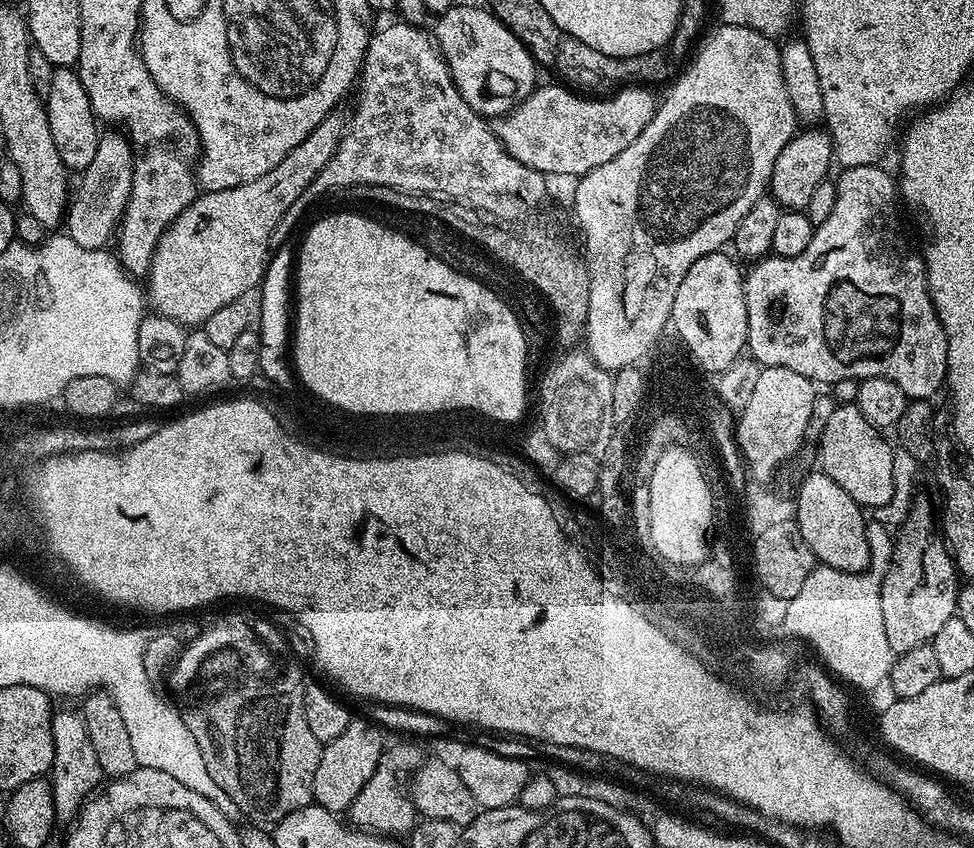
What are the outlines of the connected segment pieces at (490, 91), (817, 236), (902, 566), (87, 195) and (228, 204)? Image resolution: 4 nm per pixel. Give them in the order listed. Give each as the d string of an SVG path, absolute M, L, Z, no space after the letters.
M457 3L435 17L434 39L440 49L456 88L476 113L499 118L517 108L537 87L538 65L526 45L487 7L471 8Z
M880 164L870 166L854 166L845 168L835 177L836 201L834 210L830 210L830 218L826 222L815 225L810 246L797 256L777 256L769 254L757 260L747 269L744 277L744 293L746 294L746 314L748 315L748 343L750 356L765 368L782 366L786 370L795 370L807 380L817 385L831 386L843 380L865 380L866 378L890 378L898 390L902 390L909 401L933 399L939 388L945 387L948 378L948 347L946 346L946 330L934 310L934 302L928 293L928 275L924 272L924 257L916 252L900 237L900 228L896 225L896 204L898 205L898 184L890 173Z
M913 499L903 524L899 525L892 559L888 561L884 581L880 584L882 622L886 622L886 642L890 642L892 653L899 654L914 650L914 646L931 644L938 630L956 616L956 580L956 563L948 555L948 548L938 531L933 501L931 504L928 500Z
M119 131L108 132L101 135L93 161L77 179L78 188L76 190L75 187L65 211L65 233L83 249L104 248L106 242L111 241L129 200L132 185L131 141Z
M333 110L274 170L230 190L204 192L160 235L146 277L146 300L158 316L185 326L200 326L214 310L237 303L263 281L272 235L286 210L301 203L304 192L334 158L346 131L345 117Z

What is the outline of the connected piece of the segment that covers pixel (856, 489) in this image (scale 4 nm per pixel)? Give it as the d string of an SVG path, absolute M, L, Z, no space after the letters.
M855 403L837 404L834 414L830 414L826 426L818 434L819 467L865 510L886 506L894 494L894 448L884 436L887 435L874 427Z

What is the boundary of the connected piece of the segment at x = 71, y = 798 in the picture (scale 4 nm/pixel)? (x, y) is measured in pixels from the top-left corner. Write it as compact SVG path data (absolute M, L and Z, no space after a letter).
M53 711L52 737L54 738L54 762L50 773L56 823L71 825L79 817L90 797L101 787L100 780L105 779L104 772L98 764L93 743L87 733L86 722L81 713Z

